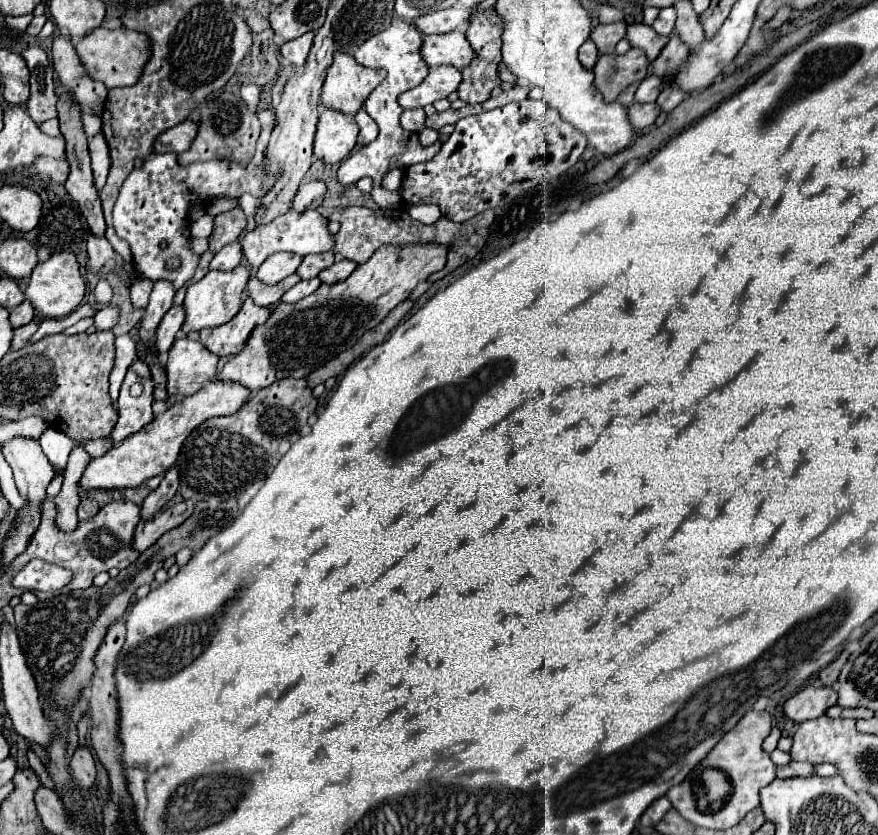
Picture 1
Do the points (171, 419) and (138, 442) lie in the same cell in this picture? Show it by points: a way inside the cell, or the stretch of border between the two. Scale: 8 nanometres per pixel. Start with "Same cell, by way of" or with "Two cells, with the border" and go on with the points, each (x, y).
Same cell, by way of (154, 436)

